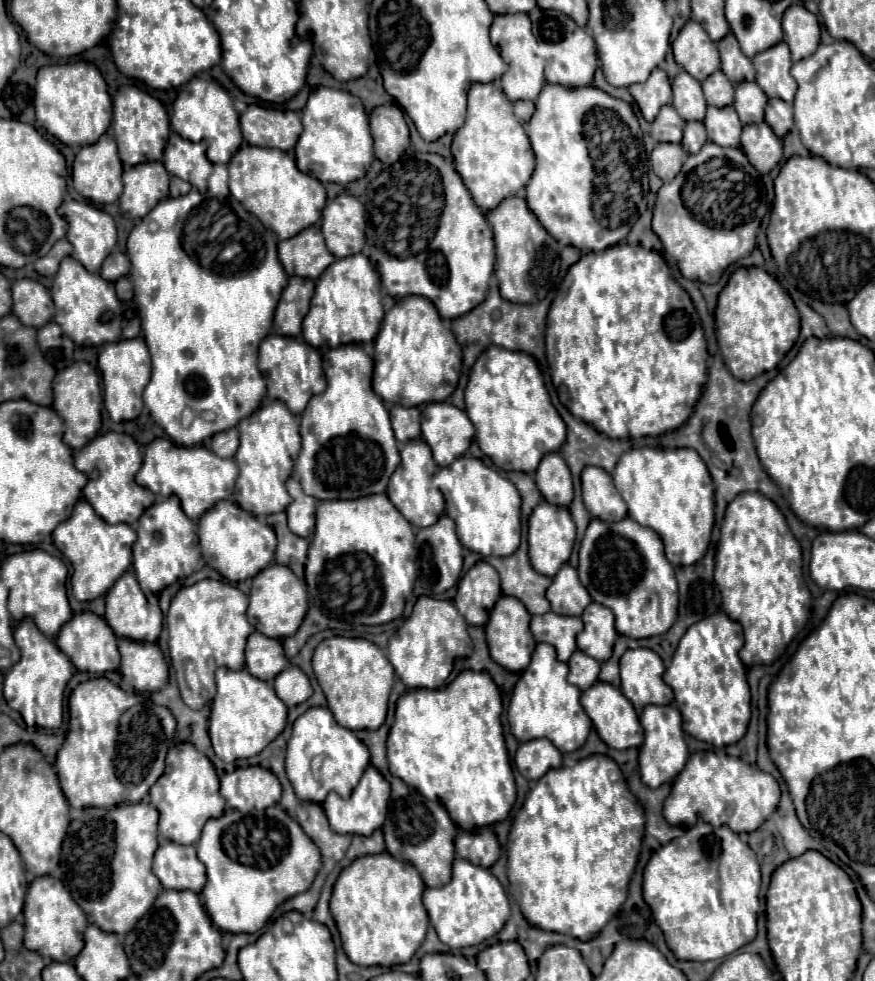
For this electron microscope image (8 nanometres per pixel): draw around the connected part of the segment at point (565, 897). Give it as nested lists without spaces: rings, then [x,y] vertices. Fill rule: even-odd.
[[[593,754],[579,760],[573,768],[551,770],[527,794],[523,808],[513,820],[507,842],[507,890],[531,926],[589,942],[599,936],[601,928],[625,902],[644,832],[643,810],[629,792],[623,772],[613,758]]]

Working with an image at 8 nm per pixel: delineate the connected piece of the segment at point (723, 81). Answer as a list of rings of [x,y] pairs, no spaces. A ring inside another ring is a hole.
[[[721,70],[713,72],[703,82],[703,92],[705,92],[705,100],[709,106],[725,108],[733,104],[733,84],[727,80],[727,76],[723,76]]]

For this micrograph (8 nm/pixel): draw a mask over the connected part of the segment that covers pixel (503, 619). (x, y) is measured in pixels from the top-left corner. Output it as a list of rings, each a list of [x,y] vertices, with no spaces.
[[[501,596],[491,612],[489,622],[485,624],[489,654],[499,666],[503,666],[509,672],[523,672],[523,668],[527,668],[527,664],[531,662],[535,640],[531,636],[529,622],[531,622],[531,614],[527,612],[527,608],[523,608],[523,604],[519,604],[519,600],[515,600],[513,596]]]

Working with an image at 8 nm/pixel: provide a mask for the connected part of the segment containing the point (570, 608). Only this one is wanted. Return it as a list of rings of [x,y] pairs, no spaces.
[[[565,564],[555,576],[553,584],[547,590],[547,598],[551,600],[551,610],[565,616],[581,616],[583,610],[591,604],[589,592],[579,584],[577,570]]]

